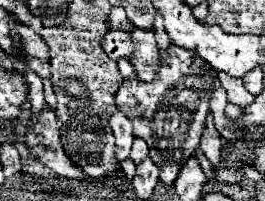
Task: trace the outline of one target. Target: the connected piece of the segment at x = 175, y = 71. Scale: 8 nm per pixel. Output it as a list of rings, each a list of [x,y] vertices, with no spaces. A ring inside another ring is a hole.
[[[171,43],[171,47],[161,51],[159,55],[161,55],[161,67],[159,67],[155,79],[149,83],[141,81],[141,79],[125,79],[123,87],[119,87],[119,91],[117,91],[115,105],[133,123],[135,137],[141,137],[149,145],[149,157],[159,167],[161,181],[167,185],[173,185],[179,175],[179,167],[183,167],[183,163],[187,163],[187,159],[199,147],[201,133],[205,127],[205,117],[209,113],[209,97],[211,97],[213,77],[205,69],[203,59],[199,61],[193,51],[187,51],[183,47],[175,47]]]

